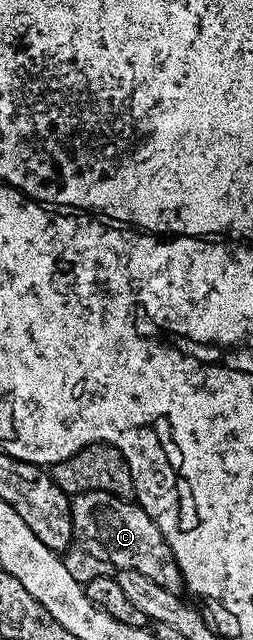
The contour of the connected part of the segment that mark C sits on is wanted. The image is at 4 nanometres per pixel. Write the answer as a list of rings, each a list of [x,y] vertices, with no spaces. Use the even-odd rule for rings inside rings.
[[[102,490],[82,492],[71,497],[71,501],[72,535],[83,542],[88,551],[110,562],[113,569],[136,570],[146,574],[147,578],[165,590],[179,593],[184,588],[184,579],[170,546],[162,538],[150,514],[146,514],[139,504]]]

